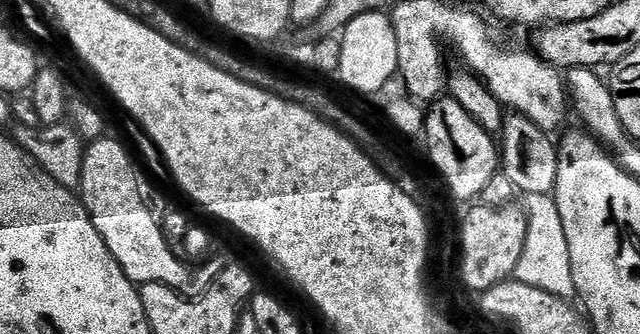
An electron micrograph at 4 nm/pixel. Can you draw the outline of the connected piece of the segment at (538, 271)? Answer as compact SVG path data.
M528 195L524 201L527 243L523 247L523 255L519 255L516 280L539 287L556 297L576 298L577 288L571 271L571 255L567 251L567 234L563 231L563 219L559 219L557 200L552 195Z

